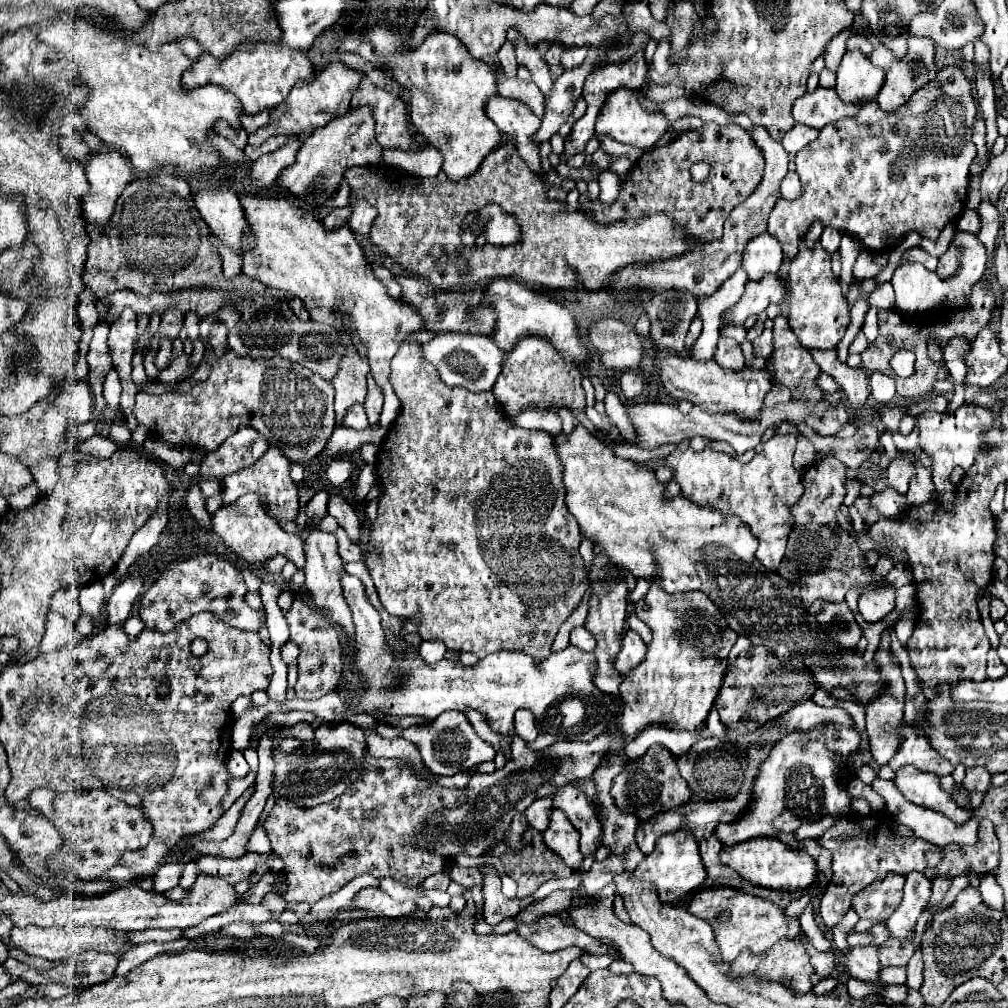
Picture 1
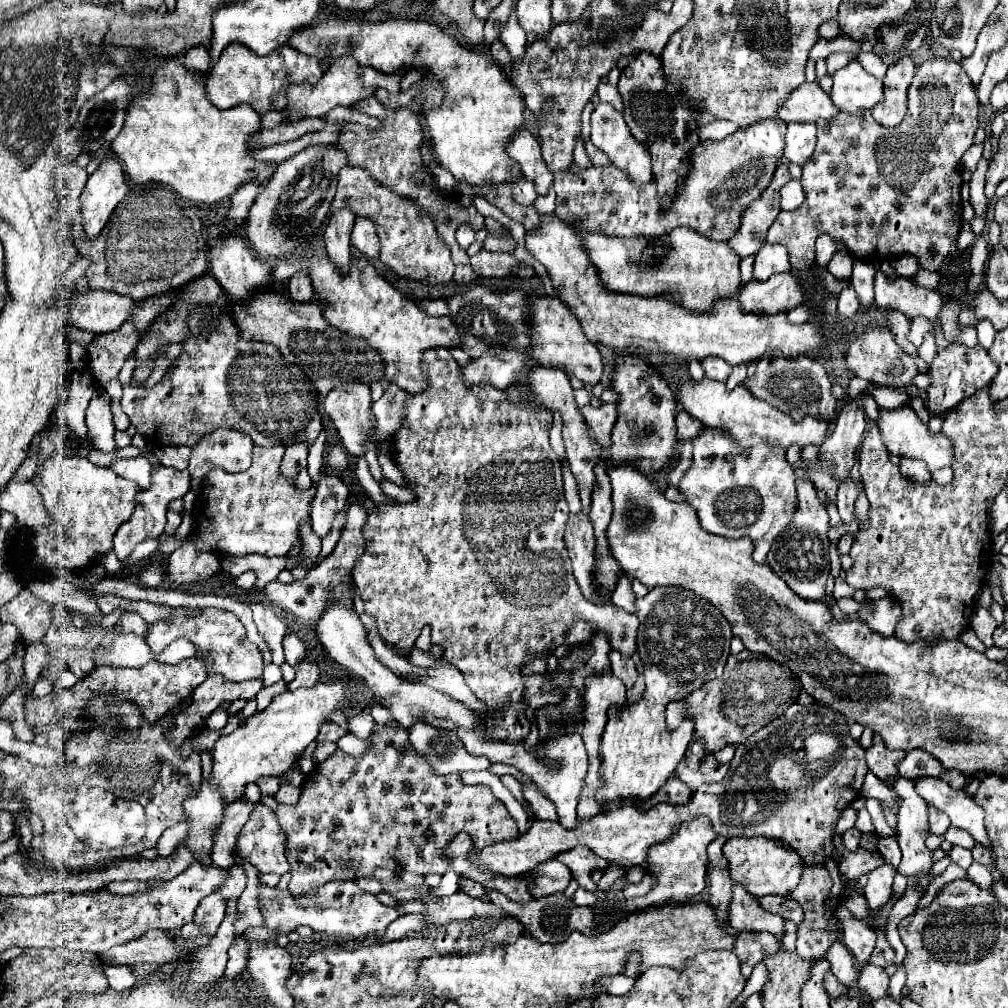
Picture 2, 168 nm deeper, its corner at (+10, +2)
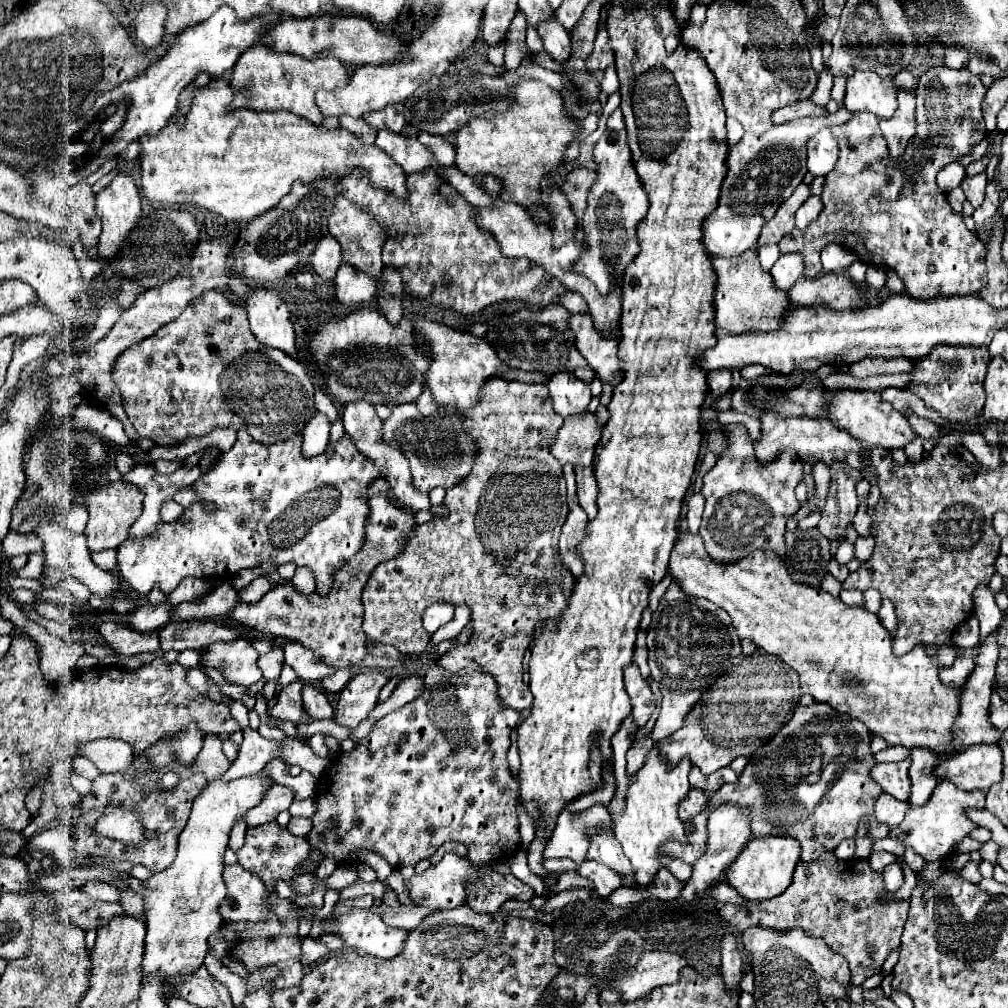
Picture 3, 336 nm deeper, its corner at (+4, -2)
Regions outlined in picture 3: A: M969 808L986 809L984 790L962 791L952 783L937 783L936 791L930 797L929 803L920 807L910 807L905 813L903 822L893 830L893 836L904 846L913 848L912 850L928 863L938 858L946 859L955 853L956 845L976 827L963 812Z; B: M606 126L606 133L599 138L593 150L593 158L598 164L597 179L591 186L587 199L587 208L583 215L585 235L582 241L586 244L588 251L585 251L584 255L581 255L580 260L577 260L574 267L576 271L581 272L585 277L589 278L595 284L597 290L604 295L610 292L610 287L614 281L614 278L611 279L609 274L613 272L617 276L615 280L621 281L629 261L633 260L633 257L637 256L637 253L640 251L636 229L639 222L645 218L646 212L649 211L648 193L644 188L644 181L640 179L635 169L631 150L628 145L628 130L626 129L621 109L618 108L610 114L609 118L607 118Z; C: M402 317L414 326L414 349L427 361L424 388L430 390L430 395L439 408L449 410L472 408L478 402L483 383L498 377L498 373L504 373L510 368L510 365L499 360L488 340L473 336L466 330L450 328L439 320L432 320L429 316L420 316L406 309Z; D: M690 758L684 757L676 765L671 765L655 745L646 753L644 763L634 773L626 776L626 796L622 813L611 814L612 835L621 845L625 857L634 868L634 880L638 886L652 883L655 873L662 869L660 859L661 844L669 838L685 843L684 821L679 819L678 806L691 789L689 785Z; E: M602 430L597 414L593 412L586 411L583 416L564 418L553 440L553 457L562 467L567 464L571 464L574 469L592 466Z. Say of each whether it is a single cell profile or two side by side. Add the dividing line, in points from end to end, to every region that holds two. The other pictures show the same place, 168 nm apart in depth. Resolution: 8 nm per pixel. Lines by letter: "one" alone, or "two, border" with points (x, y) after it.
A: one
B: one
C: one
D: one
E: one

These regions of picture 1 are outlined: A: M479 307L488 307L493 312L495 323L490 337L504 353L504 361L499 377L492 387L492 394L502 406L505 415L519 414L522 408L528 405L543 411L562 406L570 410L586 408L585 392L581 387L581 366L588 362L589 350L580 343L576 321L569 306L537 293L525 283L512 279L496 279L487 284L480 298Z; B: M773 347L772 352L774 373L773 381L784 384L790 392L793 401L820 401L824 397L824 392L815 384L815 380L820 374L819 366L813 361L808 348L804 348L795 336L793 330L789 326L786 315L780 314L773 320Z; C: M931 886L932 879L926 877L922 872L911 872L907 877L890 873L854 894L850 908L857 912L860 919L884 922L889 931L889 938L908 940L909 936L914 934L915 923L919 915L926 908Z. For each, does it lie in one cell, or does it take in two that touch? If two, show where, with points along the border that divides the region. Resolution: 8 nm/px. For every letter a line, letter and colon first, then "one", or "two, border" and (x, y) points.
A: two, border (503, 352), (507, 351), (522, 335), (532, 333), (546, 337), (561, 353), (580, 366)
B: one
C: two, border (906, 877), (903, 882), (901, 901), (884, 922)

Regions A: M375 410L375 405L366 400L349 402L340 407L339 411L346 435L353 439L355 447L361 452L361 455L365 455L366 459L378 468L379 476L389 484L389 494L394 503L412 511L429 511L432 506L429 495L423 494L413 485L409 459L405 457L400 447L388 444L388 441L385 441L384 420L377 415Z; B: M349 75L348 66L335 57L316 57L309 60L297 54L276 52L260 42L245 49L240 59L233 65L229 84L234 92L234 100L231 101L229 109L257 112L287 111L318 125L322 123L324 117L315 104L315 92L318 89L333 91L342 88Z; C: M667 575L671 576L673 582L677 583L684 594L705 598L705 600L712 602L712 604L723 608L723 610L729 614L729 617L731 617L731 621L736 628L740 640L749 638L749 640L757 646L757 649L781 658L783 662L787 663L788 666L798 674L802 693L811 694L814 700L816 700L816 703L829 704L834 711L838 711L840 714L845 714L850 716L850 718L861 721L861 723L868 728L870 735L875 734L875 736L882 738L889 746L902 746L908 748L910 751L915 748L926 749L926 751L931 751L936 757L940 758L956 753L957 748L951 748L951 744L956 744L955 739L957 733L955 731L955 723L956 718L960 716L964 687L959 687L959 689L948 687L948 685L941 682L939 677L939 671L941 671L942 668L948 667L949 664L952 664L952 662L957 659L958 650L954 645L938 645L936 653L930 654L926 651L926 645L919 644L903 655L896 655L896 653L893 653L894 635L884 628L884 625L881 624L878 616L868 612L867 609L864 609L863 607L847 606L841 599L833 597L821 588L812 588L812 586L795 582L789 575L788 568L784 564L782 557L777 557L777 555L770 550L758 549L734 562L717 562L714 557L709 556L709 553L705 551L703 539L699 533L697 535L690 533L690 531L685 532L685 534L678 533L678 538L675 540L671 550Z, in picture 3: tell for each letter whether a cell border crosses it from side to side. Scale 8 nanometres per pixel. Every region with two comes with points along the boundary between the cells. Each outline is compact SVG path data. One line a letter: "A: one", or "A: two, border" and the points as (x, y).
A: one
B: one
C: one

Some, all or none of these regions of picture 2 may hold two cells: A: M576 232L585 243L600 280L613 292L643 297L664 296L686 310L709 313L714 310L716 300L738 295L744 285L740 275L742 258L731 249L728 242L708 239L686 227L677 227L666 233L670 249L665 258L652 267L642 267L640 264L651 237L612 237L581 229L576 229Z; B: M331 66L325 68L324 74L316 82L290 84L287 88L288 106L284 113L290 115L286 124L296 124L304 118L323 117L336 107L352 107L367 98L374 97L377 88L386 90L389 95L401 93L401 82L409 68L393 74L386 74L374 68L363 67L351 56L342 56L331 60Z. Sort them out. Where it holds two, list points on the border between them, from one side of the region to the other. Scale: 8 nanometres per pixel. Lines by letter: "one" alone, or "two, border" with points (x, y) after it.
A: one
B: one

